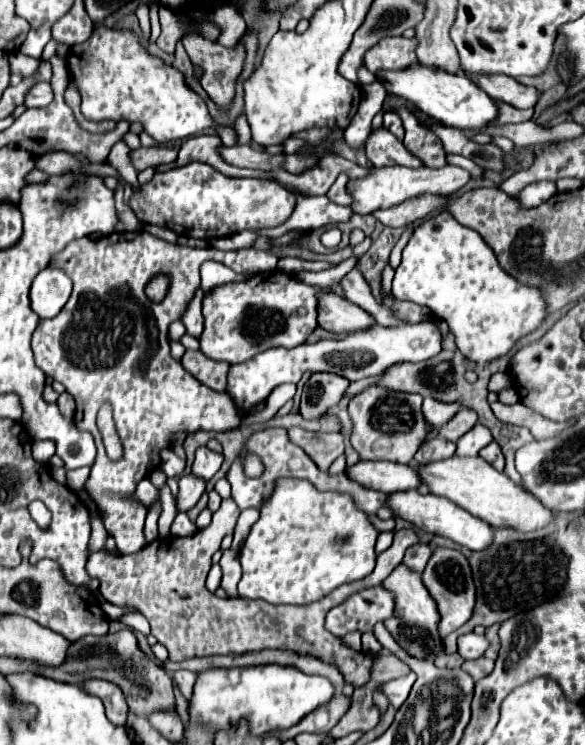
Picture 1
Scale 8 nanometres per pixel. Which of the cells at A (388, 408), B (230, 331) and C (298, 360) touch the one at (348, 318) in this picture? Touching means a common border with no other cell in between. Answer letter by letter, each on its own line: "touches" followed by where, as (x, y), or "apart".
A: apart
B: touches (316, 307)
C: touches (359, 330)

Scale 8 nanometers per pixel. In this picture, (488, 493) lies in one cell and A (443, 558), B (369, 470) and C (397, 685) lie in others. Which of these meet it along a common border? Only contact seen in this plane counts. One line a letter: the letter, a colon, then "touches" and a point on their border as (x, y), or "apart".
A: apart
B: touches (417, 474)
C: apart

